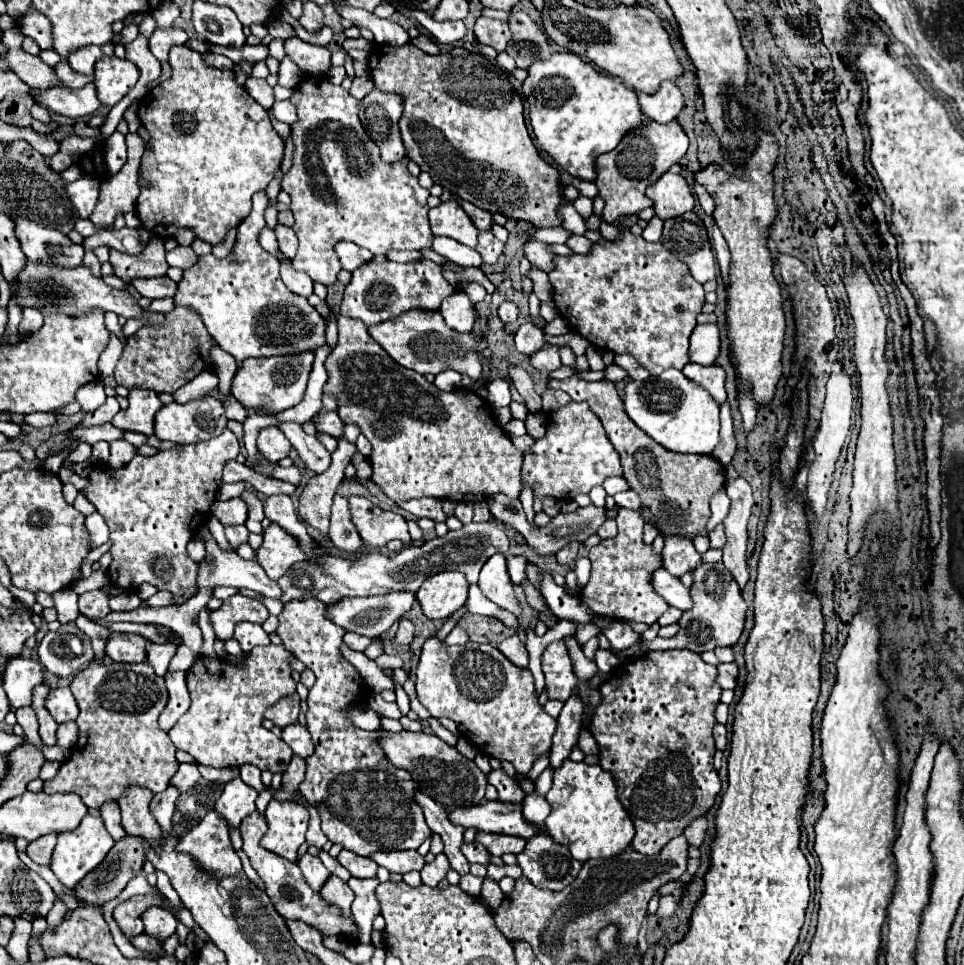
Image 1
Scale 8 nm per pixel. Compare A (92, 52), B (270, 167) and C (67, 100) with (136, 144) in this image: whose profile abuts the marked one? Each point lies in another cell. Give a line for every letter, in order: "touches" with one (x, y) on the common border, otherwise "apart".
A: apart
B: touches (140, 161)
C: apart

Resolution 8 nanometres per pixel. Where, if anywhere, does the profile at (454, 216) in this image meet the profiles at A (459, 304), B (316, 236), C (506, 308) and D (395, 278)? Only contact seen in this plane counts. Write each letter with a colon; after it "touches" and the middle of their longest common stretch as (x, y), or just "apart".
A: apart
B: touches (429, 223)
C: apart
D: apart

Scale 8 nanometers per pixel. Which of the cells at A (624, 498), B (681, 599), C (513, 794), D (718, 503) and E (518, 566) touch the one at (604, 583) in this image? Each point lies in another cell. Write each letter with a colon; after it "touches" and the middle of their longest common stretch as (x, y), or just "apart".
A: touches (630, 509)
B: touches (656, 590)
C: apart
D: apart
E: apart

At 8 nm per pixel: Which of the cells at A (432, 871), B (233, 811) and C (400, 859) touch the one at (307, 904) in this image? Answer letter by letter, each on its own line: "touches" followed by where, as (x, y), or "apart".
A: apart
B: touches (245, 817)
C: apart

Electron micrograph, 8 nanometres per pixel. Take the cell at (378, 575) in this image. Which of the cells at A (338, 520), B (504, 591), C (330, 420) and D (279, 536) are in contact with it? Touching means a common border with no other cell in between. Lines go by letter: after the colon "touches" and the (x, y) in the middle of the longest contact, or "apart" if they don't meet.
A: touches (354, 552)
B: touches (485, 563)
C: apart
D: touches (290, 568)

